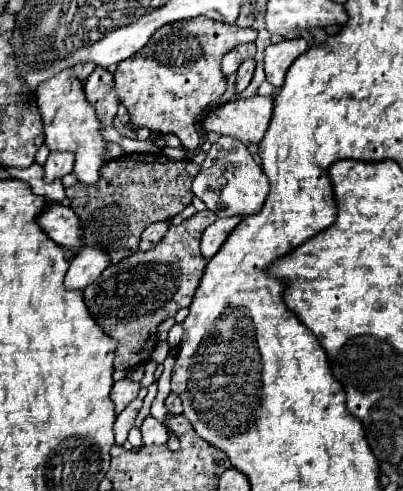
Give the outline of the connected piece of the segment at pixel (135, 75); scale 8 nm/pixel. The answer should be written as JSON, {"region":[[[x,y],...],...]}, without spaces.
{"region":[[[198,16],[168,24],[166,32],[176,34],[154,42],[144,54],[118,64],[114,72],[114,88],[134,126],[150,128],[160,134],[176,134],[182,146],[192,152],[200,146],[198,120],[202,112],[226,90],[226,76],[220,70],[224,54],[238,44],[256,40],[258,30],[218,24]]]}

